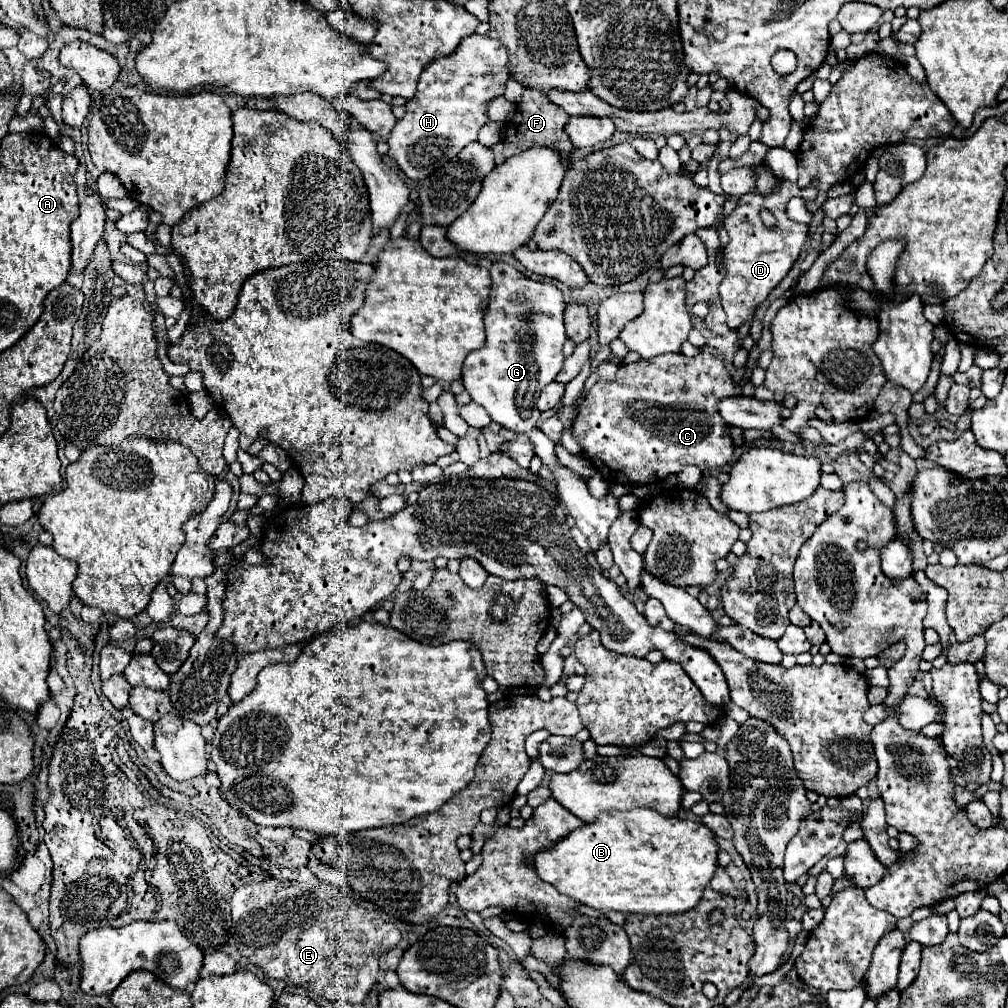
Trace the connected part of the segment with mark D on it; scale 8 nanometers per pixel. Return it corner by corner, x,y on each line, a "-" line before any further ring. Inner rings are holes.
786,179
776,181
776,191
770,195
760,193
746,193
740,197
738,207
732,215
726,217
724,227
730,235
730,243
724,249
724,267
726,275
720,283
720,299
722,307
728,315
728,327
738,329
748,317
754,315
756,307
770,295
770,291
784,279
784,275
790,271
790,267
796,263
802,243
808,235
808,225
794,223
786,217
786,201
794,195
798,197
816,197
818,189
815,183
806,188
798,189
796,183
790,183
-
770,209
776,217
774,227
764,227
760,219
760,211

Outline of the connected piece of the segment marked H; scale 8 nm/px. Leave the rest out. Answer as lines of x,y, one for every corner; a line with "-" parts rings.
472,33
464,37
454,49
454,53
440,57
432,61
420,75
418,81
418,91
416,95
406,103
406,115
394,125
388,145
390,145
390,157
396,161
400,171
410,179
410,181
422,181
436,169
440,169
446,161
454,159
468,143
476,141
476,135
480,127
488,123
486,107
492,99
504,95
506,81
510,79
508,71
508,49
502,45
498,39
490,39
486,35

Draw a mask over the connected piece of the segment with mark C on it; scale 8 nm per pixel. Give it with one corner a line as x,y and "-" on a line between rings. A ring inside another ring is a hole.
700,351
696,357
686,357
682,353
666,353
662,357
654,357
654,359
640,359
638,363
630,363
630,365
620,365
616,379
614,381
598,381
586,395
586,401
574,421
572,427
572,435
578,439
578,443
584,447
584,457
604,475
604,479
610,485
622,483
622,485
650,485
650,483
658,483
662,479
666,479
666,475
670,473
678,473
682,467
686,465
696,465
702,471
710,471
710,469
718,469
724,467
732,461
734,457
734,443
730,439
730,425
726,425
726,421
722,421
720,413
718,413
718,401
726,399
726,397
740,397
742,395
742,387
738,383
734,383
732,375
728,373
726,365
722,363
722,359
718,359
716,355
712,355
710,351
-
676,401
684,401
682,407
676,405

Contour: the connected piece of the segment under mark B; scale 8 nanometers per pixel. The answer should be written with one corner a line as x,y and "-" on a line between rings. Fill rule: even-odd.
654,809
604,811
598,813
596,821
572,831
554,847
538,851
534,857
534,869
542,881
554,885
562,895
602,913
620,911
626,915
674,915
686,913
698,905
710,879
710,873
706,871
716,871
718,867
716,853
718,845
714,841
714,833
700,821
666,817

